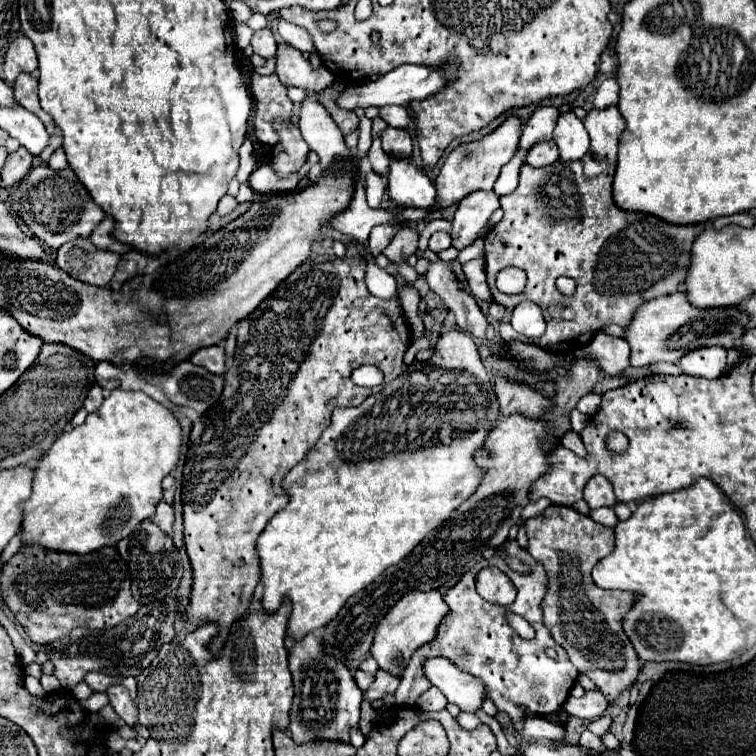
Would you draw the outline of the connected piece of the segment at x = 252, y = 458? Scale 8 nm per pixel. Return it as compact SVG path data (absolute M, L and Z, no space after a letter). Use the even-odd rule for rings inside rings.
M352 243L346 245L344 259L334 259L334 261L328 261L328 263L302 263L294 273L290 273L246 319L240 321L234 363L226 371L224 391L222 391L220 399L204 413L204 417L194 421L194 425L192 425L186 463L184 463L184 471L182 471L182 517L184 517L184 547L186 547L186 553L188 553L190 565L192 565L194 579L192 579L190 603L184 611L184 619L188 623L192 623L194 627L200 627L200 625L206 625L206 623L214 623L218 627L218 635L210 643L210 651L214 655L220 655L232 623L246 615L252 593L254 593L254 589L260 581L260 567L258 567L258 557L256 557L256 539L264 531L266 523L288 503L288 495L282 489L284 475L296 463L300 463L306 457L306 453L316 445L322 431L330 425L330 415L336 407L360 405L366 397L370 397L374 393L380 393L386 383L390 383L392 379L396 379L398 375L402 375L406 371L406 365L404 365L402 357L404 357L406 349L410 347L410 329L408 329L400 299L396 297L396 299L390 299L390 301L382 301L382 299L370 295L370 291L366 289L366 283L364 283L364 273L366 273L366 261L358 253L358 249L354 249ZM366 363L376 365L384 373L384 385L366 389L366 387L358 387L358 385L352 383L352 379L350 379L352 371L360 365L366 365Z

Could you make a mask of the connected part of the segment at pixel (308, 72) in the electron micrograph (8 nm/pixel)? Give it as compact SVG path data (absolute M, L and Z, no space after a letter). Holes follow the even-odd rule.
M286 43L278 45L276 75L286 87L294 85L294 87L312 89L312 91L324 91L328 85L334 83L334 75L324 65L314 71L312 65L300 57L300 51L292 49ZM286 51L288 51L288 57L286 57Z

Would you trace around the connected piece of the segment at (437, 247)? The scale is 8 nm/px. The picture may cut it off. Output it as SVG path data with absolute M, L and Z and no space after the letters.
M436 231L432 237L430 237L430 243L428 243L428 249L432 249L434 253L442 251L442 249L448 249L450 247L450 233L446 231Z

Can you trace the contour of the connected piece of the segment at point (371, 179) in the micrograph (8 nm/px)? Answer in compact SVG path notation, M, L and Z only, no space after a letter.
M368 171L364 175L364 185L366 185L366 199L368 199L368 205L370 207L378 207L382 197L384 197L384 191L386 191L386 185L384 185L384 179L374 173L374 171Z

